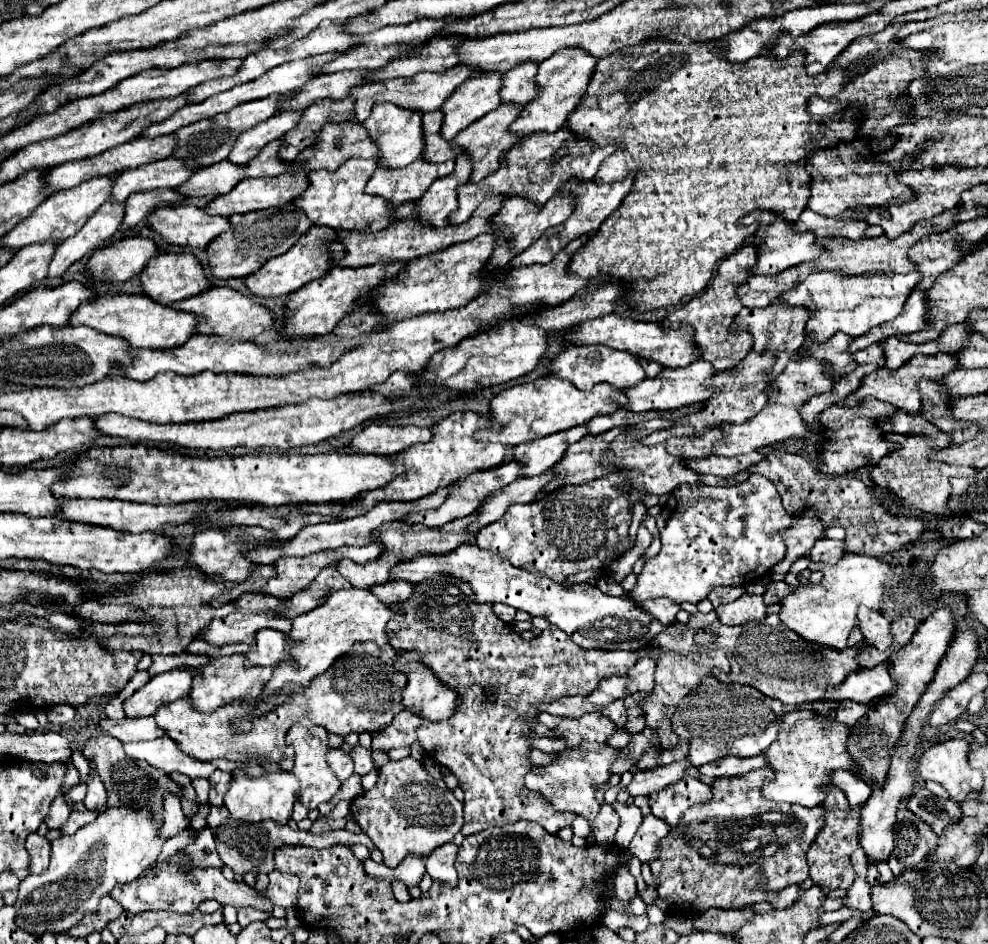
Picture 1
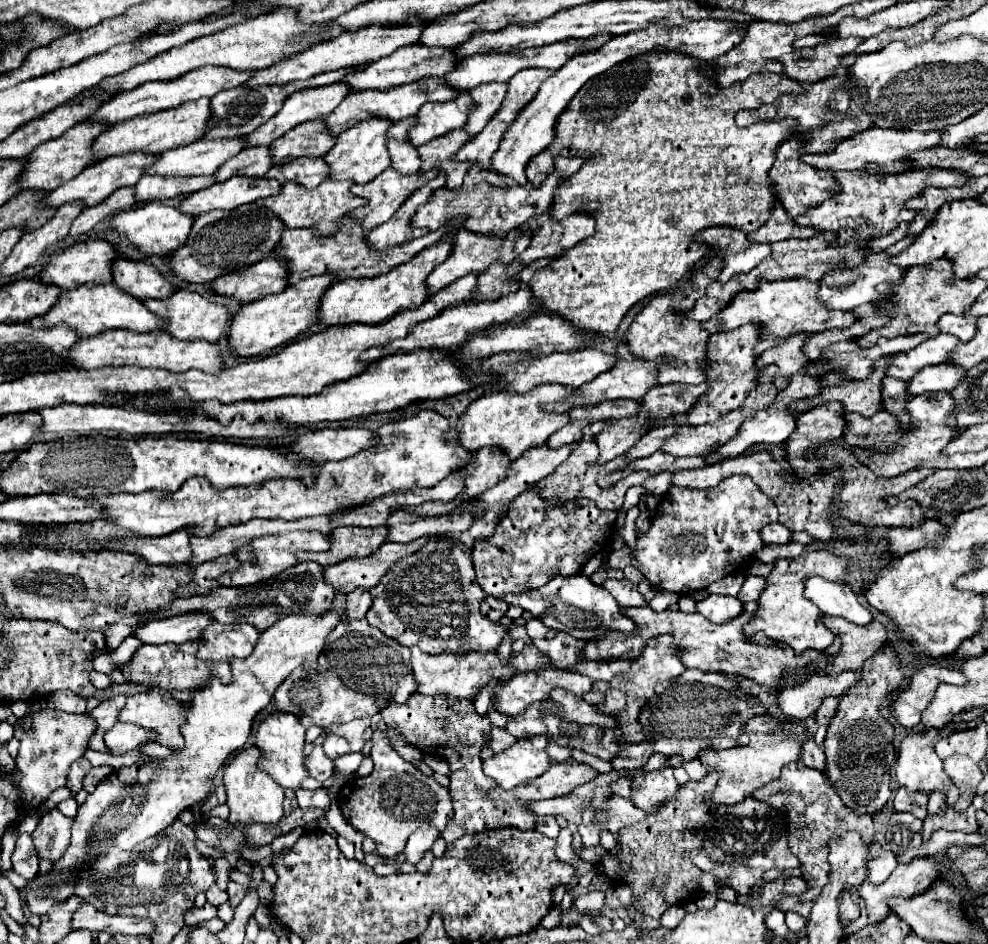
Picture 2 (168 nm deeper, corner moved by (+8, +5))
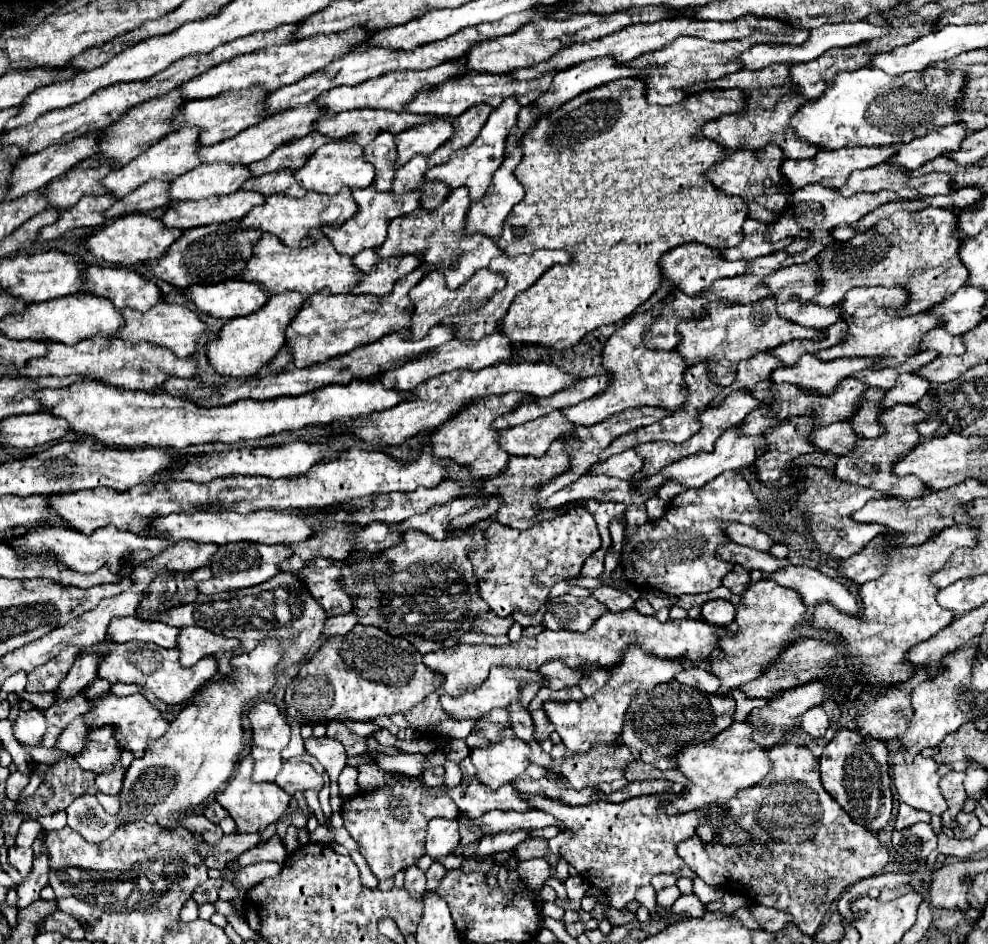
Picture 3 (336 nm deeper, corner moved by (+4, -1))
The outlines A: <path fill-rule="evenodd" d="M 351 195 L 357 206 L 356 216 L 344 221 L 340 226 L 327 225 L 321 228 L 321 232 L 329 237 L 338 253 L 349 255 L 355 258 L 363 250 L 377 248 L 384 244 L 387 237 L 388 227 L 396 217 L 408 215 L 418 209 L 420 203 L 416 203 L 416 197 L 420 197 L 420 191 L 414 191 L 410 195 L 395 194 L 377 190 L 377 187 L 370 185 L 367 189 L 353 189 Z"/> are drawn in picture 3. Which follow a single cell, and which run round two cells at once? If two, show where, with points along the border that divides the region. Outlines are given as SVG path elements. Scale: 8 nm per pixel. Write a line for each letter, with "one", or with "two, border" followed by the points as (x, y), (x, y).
A: one

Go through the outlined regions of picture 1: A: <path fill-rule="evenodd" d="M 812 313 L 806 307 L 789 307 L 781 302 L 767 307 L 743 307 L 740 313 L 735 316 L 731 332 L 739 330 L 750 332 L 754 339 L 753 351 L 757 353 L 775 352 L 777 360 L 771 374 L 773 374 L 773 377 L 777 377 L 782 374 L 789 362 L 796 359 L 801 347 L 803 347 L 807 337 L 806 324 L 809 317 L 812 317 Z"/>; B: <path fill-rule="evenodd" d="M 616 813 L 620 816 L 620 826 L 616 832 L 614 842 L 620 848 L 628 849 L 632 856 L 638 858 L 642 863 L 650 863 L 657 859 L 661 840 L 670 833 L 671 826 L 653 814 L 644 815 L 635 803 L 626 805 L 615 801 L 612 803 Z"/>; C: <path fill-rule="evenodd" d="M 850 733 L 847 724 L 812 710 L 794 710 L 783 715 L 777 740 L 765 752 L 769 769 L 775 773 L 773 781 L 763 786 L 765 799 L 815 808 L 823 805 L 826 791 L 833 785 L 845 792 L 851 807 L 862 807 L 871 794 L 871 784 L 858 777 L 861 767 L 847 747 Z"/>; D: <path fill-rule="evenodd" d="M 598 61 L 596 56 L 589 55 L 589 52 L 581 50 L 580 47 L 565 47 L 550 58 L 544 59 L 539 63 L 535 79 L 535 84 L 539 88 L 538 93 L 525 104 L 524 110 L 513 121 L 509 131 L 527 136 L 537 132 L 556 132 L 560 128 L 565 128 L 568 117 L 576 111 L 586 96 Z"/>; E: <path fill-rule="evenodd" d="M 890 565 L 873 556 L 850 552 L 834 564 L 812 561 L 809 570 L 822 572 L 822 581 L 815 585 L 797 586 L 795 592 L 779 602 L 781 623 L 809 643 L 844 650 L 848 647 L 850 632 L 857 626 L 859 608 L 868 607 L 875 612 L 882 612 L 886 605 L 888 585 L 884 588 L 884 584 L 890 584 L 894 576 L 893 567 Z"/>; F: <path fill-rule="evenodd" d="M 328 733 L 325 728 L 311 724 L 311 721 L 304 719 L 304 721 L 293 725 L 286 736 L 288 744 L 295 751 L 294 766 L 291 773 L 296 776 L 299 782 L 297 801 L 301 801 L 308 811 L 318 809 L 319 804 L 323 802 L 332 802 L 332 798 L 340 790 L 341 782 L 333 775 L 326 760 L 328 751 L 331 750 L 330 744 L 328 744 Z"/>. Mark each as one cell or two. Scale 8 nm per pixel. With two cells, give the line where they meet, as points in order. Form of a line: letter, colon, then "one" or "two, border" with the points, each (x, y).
A: one
B: two, border (644, 815), (627, 846), (628, 848)
C: two, border (857, 776), (851, 771), (838, 769), (830, 776), (833, 784)
D: one
E: one
F: one

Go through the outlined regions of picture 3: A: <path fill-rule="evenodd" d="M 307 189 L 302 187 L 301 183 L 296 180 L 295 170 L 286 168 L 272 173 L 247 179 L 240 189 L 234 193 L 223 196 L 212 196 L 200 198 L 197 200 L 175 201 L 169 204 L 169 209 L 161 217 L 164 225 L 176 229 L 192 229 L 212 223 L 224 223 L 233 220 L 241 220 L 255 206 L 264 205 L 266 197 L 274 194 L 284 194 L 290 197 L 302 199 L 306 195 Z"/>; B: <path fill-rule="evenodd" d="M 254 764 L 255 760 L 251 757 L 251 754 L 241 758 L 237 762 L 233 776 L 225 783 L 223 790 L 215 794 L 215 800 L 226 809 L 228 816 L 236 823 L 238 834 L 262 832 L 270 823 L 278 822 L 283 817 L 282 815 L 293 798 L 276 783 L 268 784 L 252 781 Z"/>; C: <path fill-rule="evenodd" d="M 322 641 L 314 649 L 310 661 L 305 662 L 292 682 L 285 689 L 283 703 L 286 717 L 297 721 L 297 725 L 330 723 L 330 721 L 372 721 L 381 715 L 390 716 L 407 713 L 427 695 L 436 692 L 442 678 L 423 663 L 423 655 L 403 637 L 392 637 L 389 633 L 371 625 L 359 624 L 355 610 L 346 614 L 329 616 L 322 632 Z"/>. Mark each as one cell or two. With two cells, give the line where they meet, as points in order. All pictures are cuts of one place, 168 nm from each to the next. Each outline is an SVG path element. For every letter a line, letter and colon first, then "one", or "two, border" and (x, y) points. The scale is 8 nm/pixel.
A: two, border (241, 188), (253, 189), (262, 192), (266, 196)
B: one
C: two, border (359, 624), (356, 624), (343, 634), (330, 636), (322, 640)

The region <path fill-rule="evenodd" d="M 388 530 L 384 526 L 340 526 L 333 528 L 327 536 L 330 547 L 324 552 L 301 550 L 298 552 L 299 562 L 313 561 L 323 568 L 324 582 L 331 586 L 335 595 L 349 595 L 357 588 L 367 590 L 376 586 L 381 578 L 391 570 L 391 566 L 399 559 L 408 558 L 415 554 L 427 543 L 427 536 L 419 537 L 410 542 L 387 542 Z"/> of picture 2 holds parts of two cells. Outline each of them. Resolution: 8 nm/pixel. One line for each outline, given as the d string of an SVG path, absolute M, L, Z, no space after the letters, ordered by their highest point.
M340 526L333 528L327 536L330 547L324 552L301 550L298 552L299 562L313 561L327 567L344 562L346 558L364 558L379 549L387 542L388 530L384 526Z
M427 536L419 537L415 541L410 542L385 542L380 545L377 551L371 553L364 558L346 558L344 562L336 563L336 565L327 565L323 567L324 582L331 586L335 595L349 595L349 592L355 591L357 588L365 588L367 590L376 586L381 578L391 570L391 566L399 562L399 559L408 558L410 554L415 554L421 547L427 543Z

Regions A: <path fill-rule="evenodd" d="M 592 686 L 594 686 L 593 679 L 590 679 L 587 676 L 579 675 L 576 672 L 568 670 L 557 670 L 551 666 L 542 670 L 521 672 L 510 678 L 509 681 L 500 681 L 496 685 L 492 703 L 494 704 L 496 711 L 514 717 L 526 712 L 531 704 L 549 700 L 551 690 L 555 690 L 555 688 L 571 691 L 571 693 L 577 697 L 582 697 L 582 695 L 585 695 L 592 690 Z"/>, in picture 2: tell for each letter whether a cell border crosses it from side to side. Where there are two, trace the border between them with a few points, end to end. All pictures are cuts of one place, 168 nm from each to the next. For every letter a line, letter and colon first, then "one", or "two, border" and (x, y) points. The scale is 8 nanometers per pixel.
A: one

